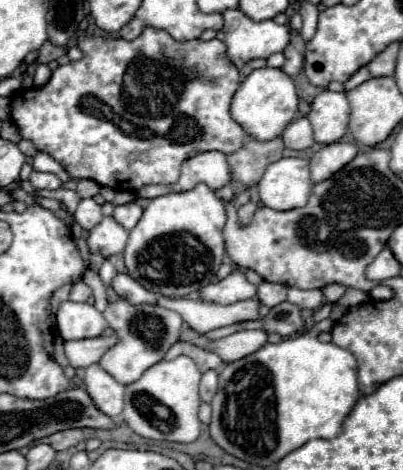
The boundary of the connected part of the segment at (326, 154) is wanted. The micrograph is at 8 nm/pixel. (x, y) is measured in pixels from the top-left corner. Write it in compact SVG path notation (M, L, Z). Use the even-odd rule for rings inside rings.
M338 141L338 143L332 143L332 145L324 145L310 159L312 181L320 183L320 181L332 177L332 173L336 173L344 165L348 165L348 161L352 161L352 157L356 157L356 153L358 153L358 147L354 143Z

